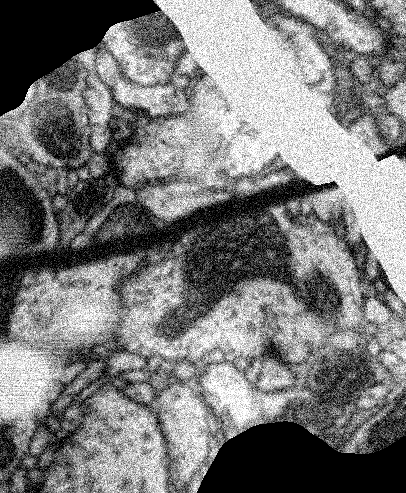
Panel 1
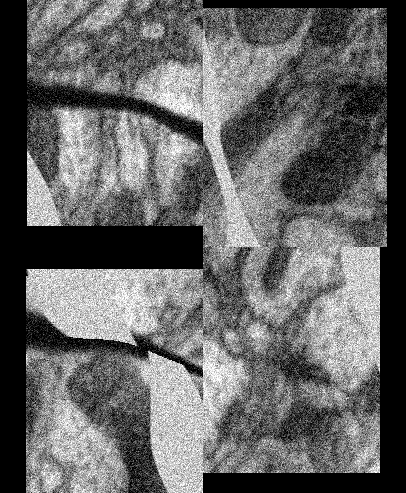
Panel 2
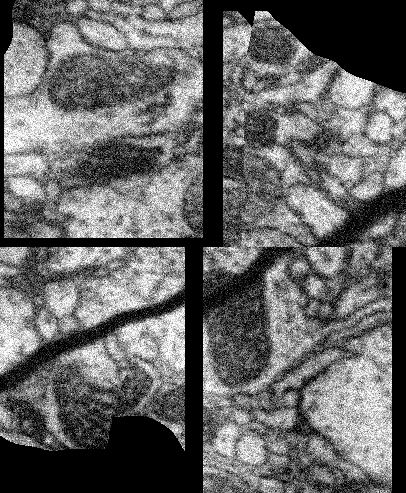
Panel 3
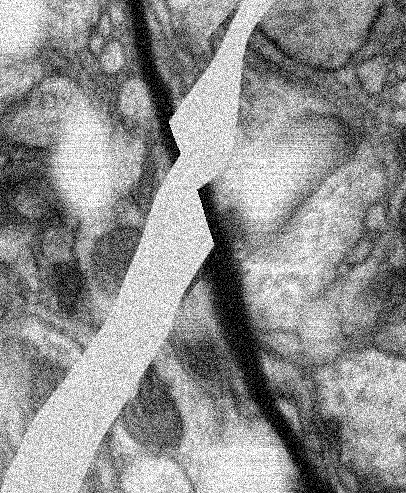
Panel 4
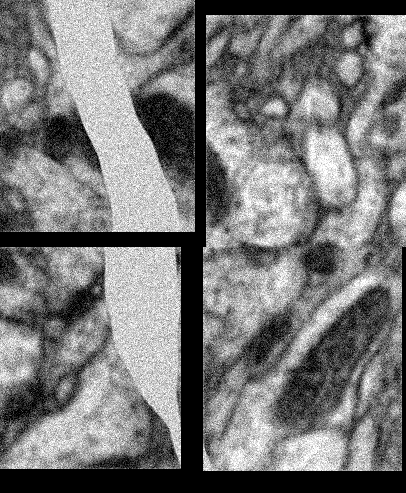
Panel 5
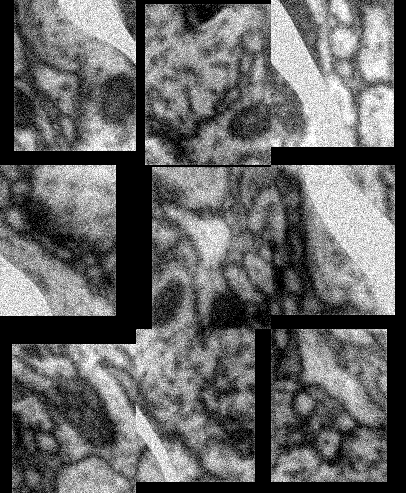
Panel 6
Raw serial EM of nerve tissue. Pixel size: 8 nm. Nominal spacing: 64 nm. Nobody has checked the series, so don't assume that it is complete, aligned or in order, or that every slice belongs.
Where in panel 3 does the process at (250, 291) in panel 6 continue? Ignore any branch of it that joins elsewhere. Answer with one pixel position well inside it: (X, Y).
(228, 431)

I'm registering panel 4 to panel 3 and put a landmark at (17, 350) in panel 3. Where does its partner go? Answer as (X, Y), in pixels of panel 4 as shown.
(366, 372)

